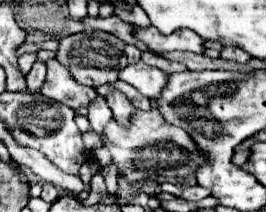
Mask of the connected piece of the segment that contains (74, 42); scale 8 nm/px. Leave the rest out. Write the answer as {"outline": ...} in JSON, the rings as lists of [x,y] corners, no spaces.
{"outline":[[[86,29],[82,33],[74,33],[74,35],[60,39],[56,59],[64,67],[68,67],[70,73],[74,73],[74,79],[78,83],[90,85],[90,87],[98,87],[98,85],[104,85],[104,83],[110,83],[110,81],[118,81],[120,71],[128,65],[126,55],[124,55],[124,41],[120,41],[118,37],[114,37],[106,31],[96,31],[96,29]]]}

